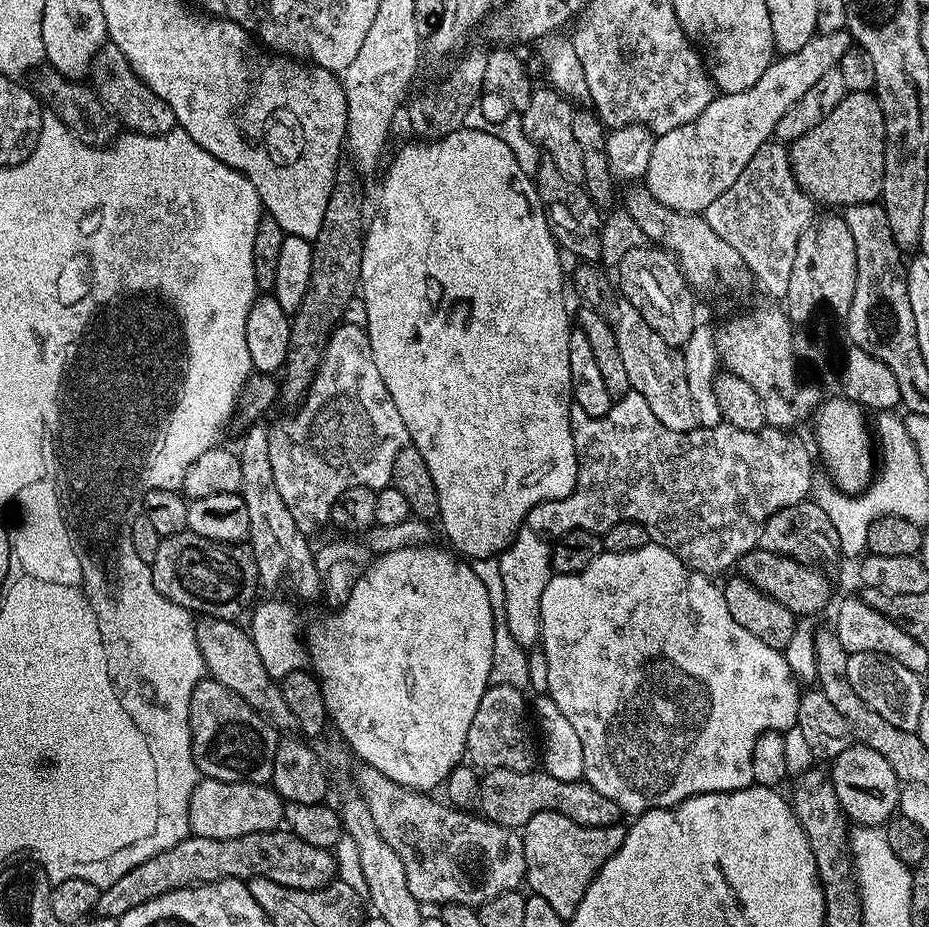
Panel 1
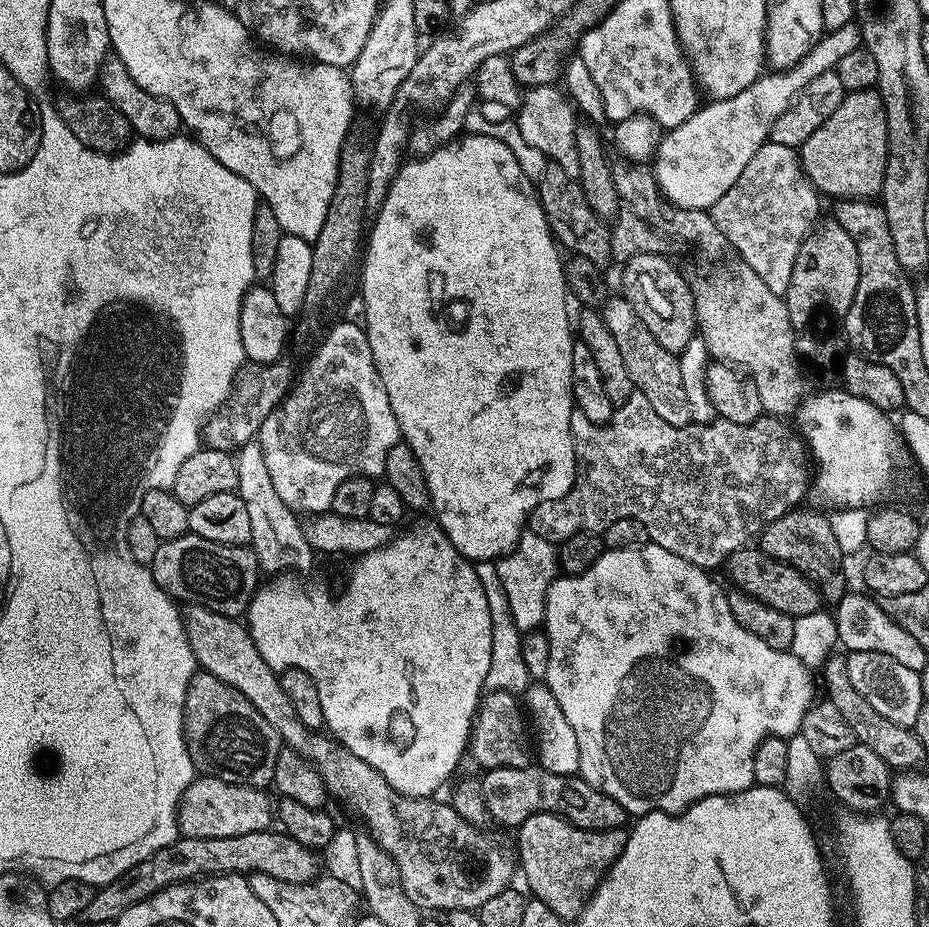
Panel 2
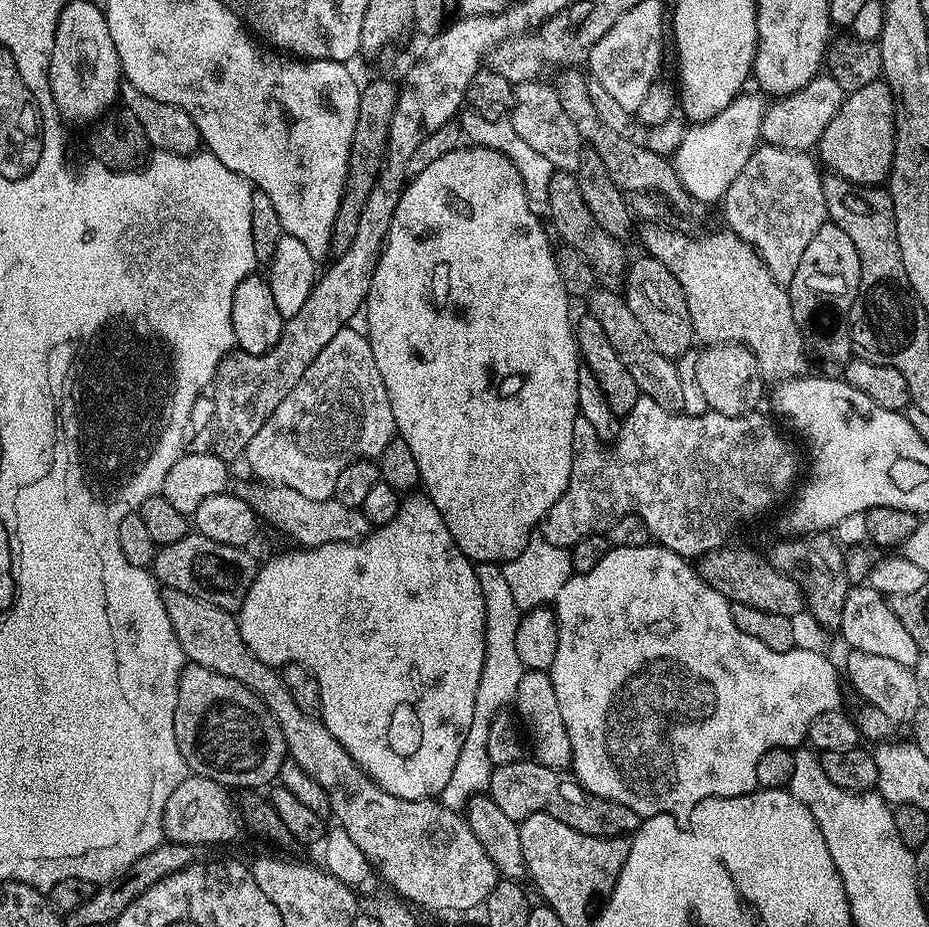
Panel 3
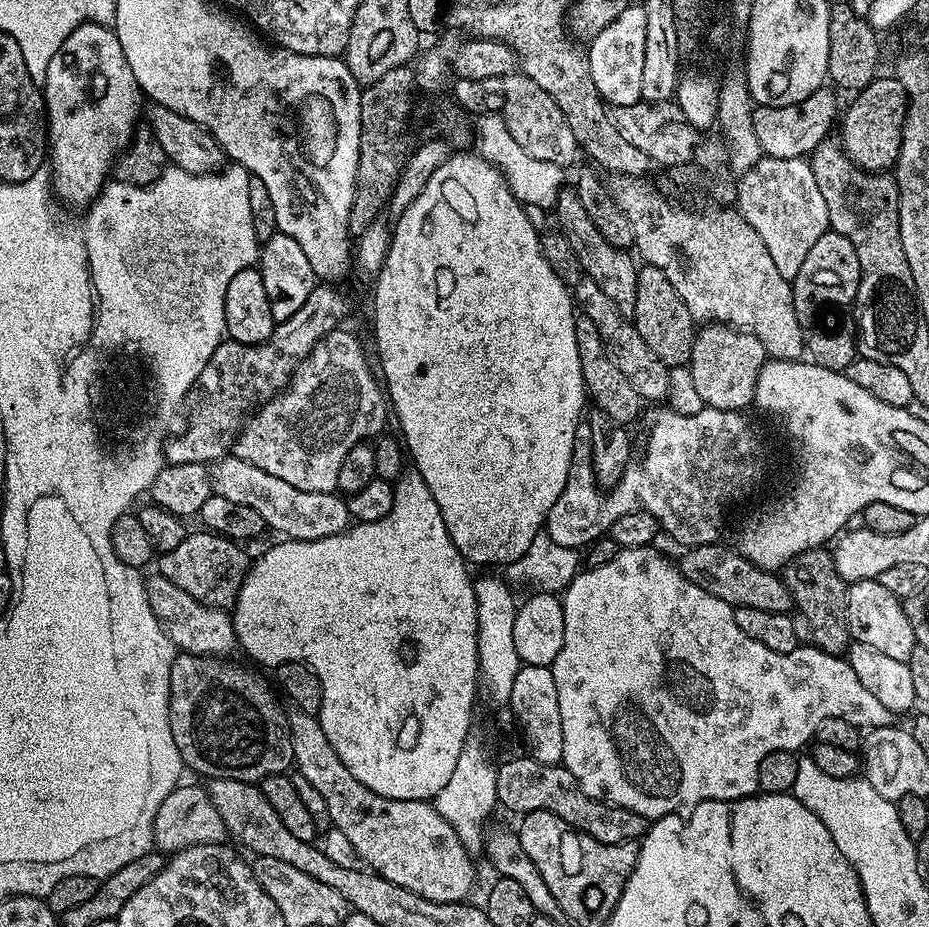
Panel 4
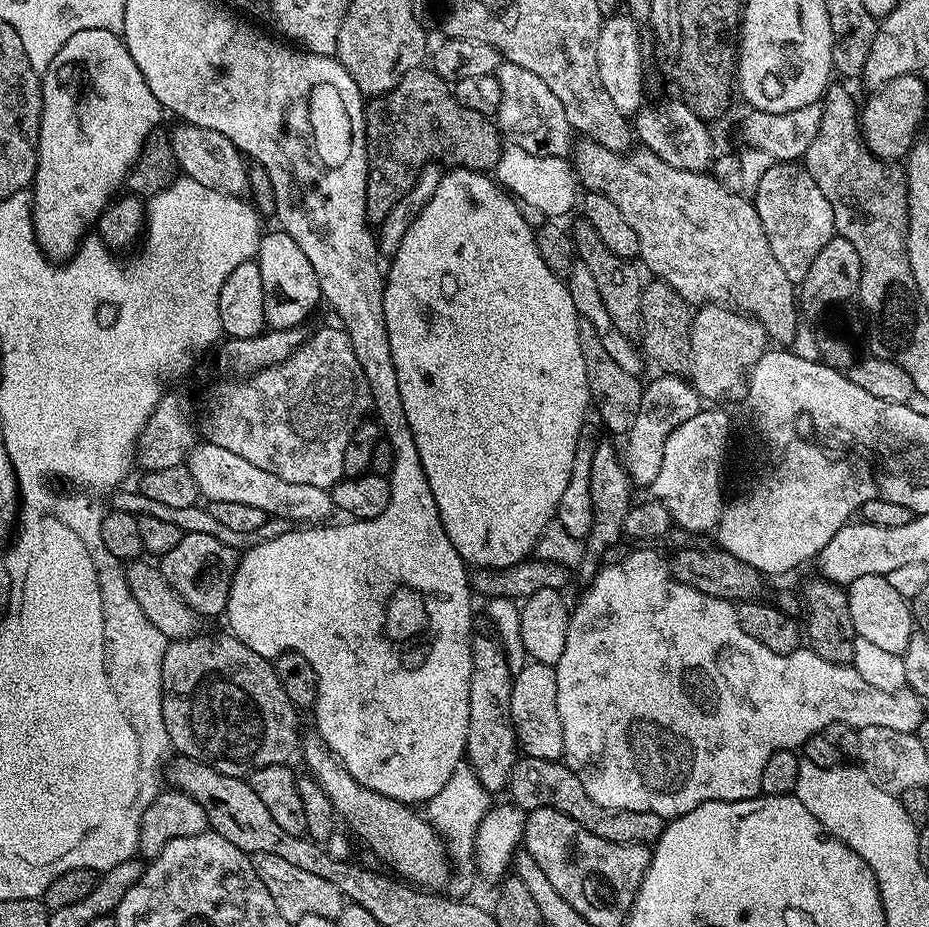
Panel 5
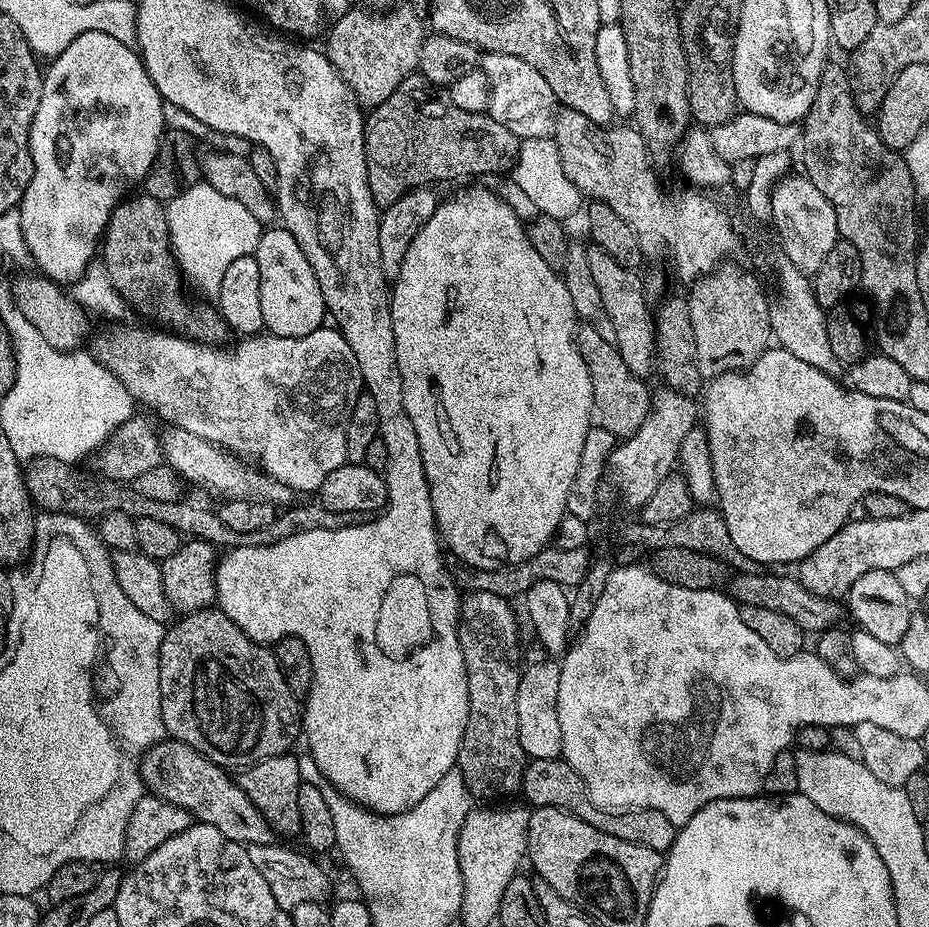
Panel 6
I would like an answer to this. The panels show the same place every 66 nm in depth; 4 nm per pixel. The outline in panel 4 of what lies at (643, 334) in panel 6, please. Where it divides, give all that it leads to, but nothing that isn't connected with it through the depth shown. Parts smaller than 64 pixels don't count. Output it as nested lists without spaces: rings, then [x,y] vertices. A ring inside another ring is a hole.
[[[565,190],[560,193],[558,202],[554,209],[554,220],[558,223],[558,230],[574,246],[574,254],[578,254],[578,262],[584,269],[587,279],[598,282],[602,286],[606,298],[614,302],[614,306],[619,312],[630,314],[634,310],[634,298],[638,298],[638,264],[628,257],[629,253],[623,248],[610,246],[606,238],[602,238],[602,233],[598,231],[598,226],[586,214],[586,209],[582,202],[578,202],[578,194],[574,190]],[[636,263],[636,264],[635,264]]]

